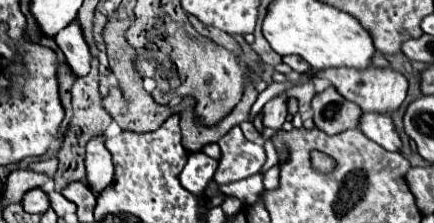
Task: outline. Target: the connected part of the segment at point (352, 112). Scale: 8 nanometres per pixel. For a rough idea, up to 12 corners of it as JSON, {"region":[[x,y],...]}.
{"region":[[337,89],[313,97],[315,125],[337,135],[359,125],[361,109]]}

